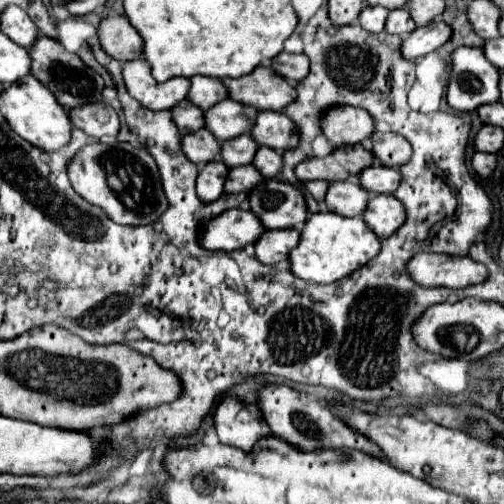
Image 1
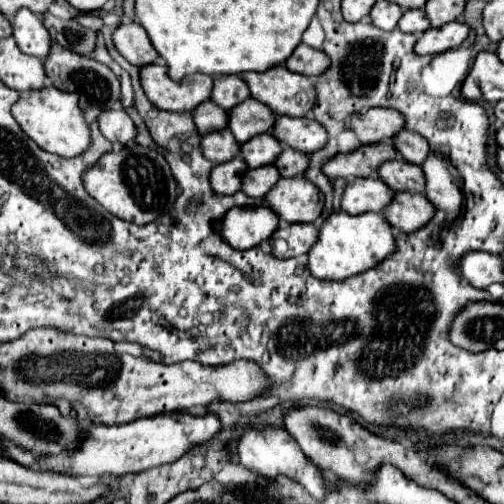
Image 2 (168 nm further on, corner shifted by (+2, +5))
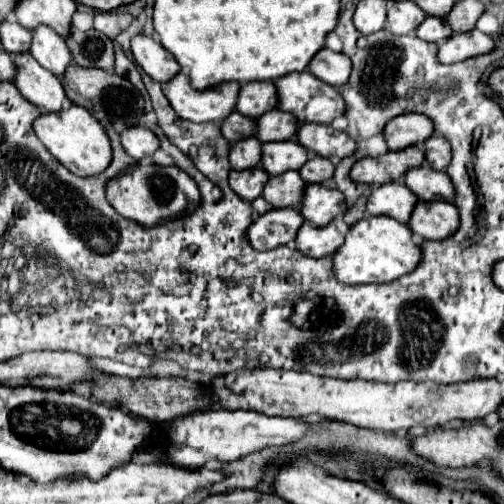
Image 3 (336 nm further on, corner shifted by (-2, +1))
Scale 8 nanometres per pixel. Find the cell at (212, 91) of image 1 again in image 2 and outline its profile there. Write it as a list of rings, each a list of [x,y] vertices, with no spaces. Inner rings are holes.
[[[216,76],[214,78],[214,86],[212,86],[212,102],[216,102],[220,108],[230,110],[232,106],[244,102],[246,98],[250,98],[248,94],[248,86],[244,84],[244,80],[240,76]]]

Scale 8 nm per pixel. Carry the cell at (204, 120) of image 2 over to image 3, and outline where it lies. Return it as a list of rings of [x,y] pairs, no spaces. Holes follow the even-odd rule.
[[[234,112],[234,114],[230,114],[222,122],[222,134],[230,142],[244,140],[244,138],[252,138],[256,134],[256,120],[248,118],[248,116],[240,114],[240,112]]]

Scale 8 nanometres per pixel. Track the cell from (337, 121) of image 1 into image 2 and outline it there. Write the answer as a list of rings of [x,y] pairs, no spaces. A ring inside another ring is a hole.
[[[370,108],[350,118],[350,130],[362,144],[374,144],[392,138],[404,126],[404,118],[390,108]]]

